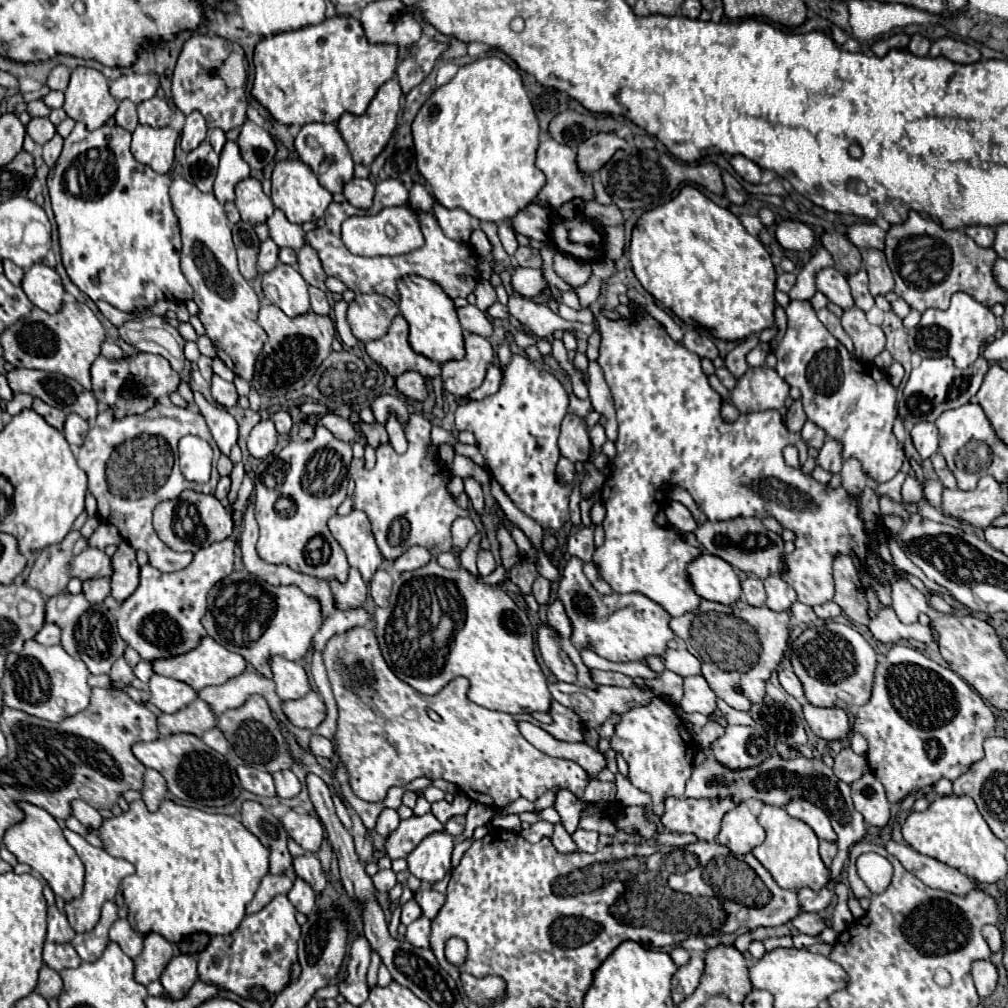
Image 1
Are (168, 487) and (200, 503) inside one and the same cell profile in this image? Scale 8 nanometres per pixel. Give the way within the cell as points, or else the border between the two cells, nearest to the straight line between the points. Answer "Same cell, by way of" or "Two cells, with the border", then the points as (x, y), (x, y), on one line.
Two cells, with the border (153, 524), (152, 518), (155, 507), (161, 501), (176, 499), (186, 490), (203, 492), (206, 495), (215, 494)

